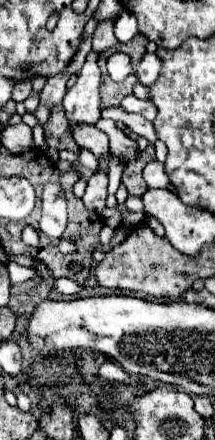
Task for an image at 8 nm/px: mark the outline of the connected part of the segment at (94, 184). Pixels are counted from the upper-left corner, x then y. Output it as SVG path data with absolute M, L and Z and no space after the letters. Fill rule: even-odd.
M96 171L90 179L88 179L88 185L86 185L86 193L82 197L86 209L90 211L96 211L96 213L102 213L102 209L106 207L104 201L106 201L106 187L108 187L108 175L104 171Z

